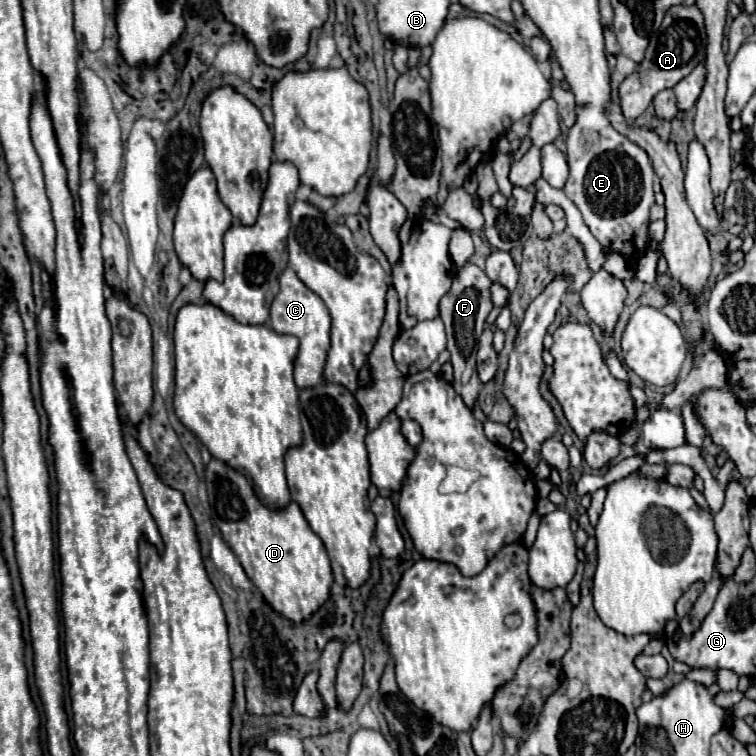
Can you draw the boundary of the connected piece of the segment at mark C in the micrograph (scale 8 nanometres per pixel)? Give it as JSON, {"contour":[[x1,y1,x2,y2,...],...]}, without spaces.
{"contour":[[290,267,280,275,280,293,270,305,270,327,276,333,288,333,300,339,298,355,294,359,294,381,298,389,320,383,326,353,330,349,330,313,324,301,310,291]]}

